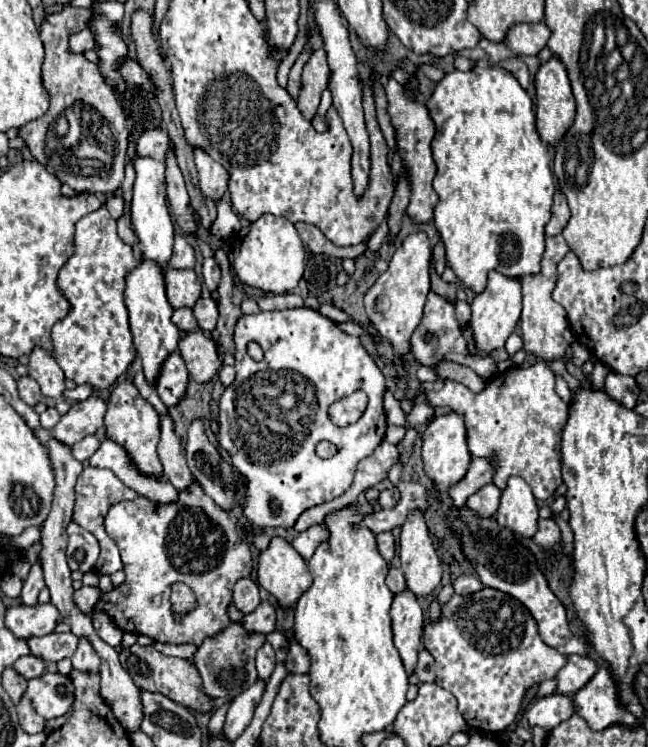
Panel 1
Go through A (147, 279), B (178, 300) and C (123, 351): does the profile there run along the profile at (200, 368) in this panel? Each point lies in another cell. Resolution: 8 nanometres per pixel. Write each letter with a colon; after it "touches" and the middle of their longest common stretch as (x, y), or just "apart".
A: touches (178, 341)
B: apart
C: apart

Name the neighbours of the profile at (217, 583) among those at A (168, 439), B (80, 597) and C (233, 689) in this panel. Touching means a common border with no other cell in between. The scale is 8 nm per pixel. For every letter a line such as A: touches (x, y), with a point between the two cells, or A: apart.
A: touches (187, 488)
B: touches (98, 600)
C: touches (214, 633)

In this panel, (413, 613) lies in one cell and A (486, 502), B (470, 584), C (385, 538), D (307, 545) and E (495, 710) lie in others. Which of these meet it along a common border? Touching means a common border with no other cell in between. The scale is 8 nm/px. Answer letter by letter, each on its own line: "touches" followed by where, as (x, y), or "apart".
A: apart
B: apart
C: apart
D: apart
E: touches (422, 634)

